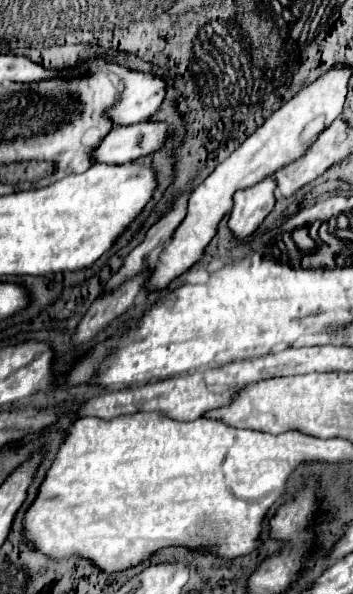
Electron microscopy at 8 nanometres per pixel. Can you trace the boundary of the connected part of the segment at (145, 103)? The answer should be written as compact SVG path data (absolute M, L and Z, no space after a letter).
M110 71L110 73L116 73L116 77L124 85L118 101L106 111L106 117L112 121L112 125L142 123L160 109L160 103L164 99L164 81L160 77L154 77L150 73L134 73L134 71Z

